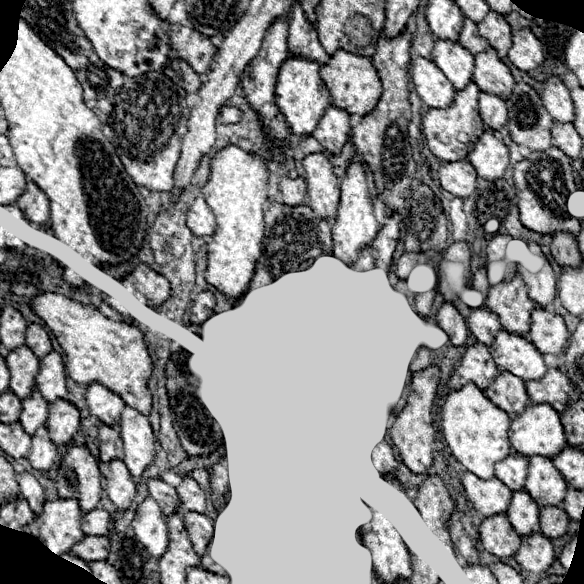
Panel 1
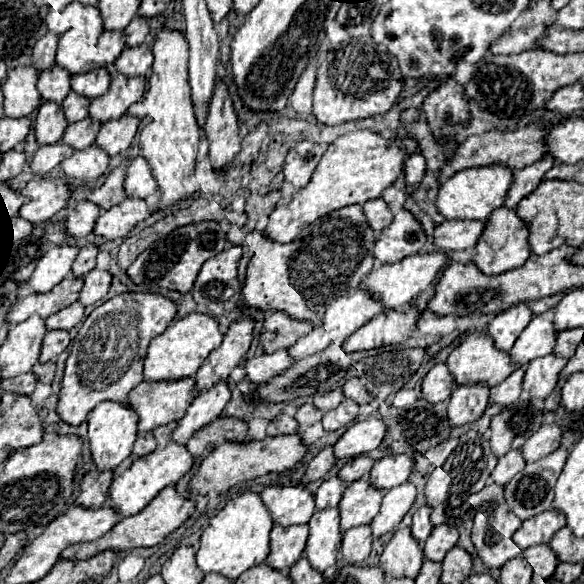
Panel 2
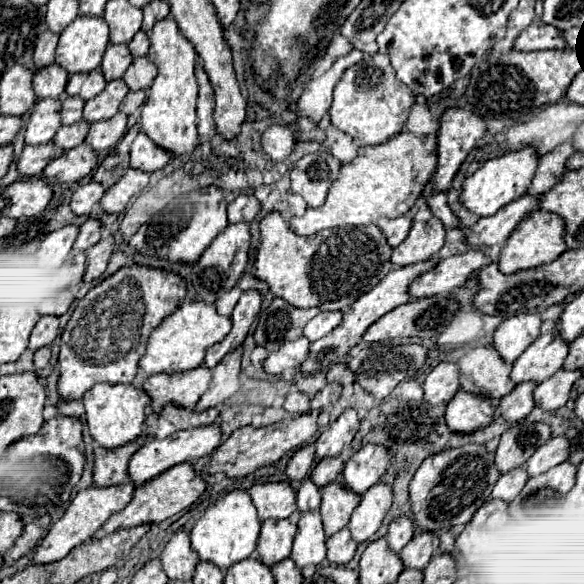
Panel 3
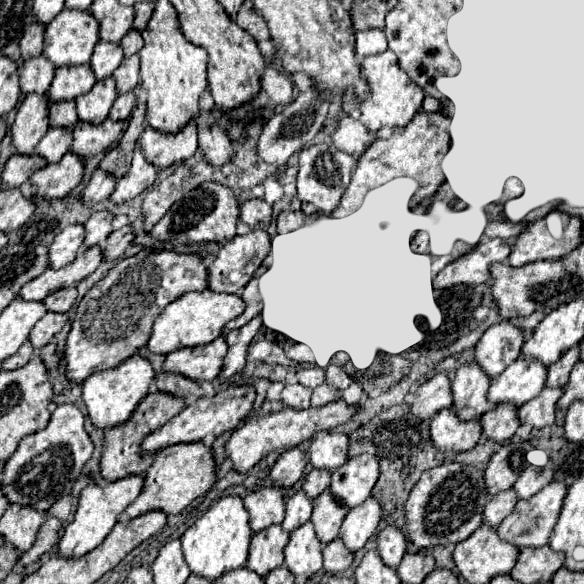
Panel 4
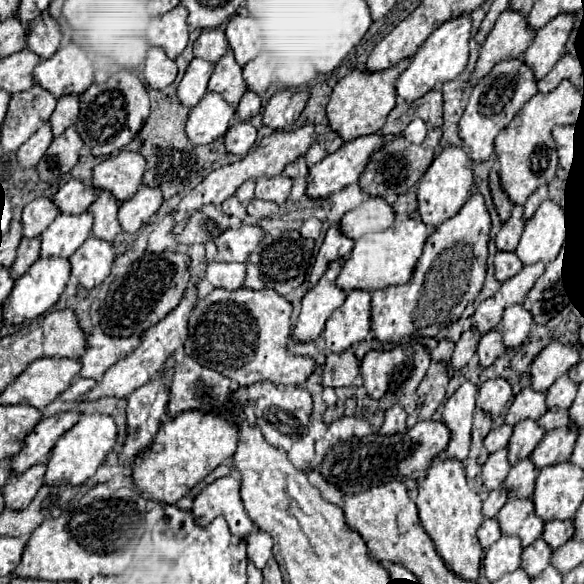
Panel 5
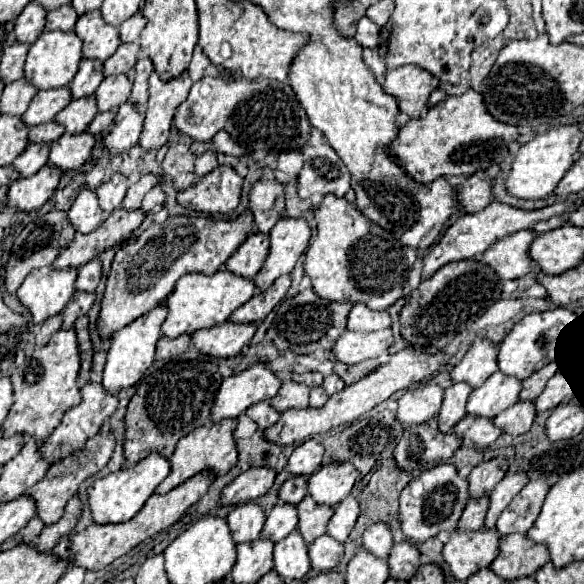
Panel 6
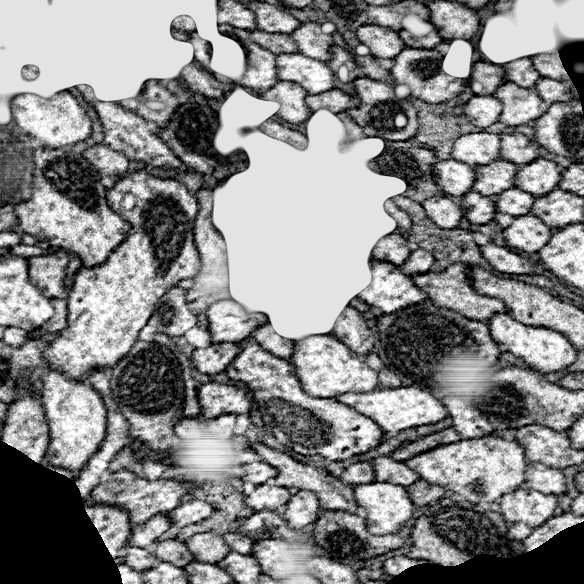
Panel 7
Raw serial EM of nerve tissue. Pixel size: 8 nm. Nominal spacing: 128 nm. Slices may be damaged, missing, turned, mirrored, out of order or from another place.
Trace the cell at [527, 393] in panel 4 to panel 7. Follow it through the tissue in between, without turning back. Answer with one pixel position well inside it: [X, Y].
[315, 76]

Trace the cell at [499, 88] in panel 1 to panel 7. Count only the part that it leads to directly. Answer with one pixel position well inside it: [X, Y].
[312, 38]

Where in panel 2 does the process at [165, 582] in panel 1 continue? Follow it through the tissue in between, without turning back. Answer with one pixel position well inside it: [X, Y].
[69, 292]

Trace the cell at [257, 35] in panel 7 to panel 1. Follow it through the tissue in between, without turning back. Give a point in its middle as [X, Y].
[469, 37]

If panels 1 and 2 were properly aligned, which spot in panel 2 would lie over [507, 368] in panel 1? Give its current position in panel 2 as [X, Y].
[312, 526]

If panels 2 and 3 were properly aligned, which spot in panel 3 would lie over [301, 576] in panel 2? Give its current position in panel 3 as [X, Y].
[292, 568]

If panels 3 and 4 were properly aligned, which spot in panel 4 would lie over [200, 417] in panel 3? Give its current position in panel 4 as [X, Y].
[200, 406]

